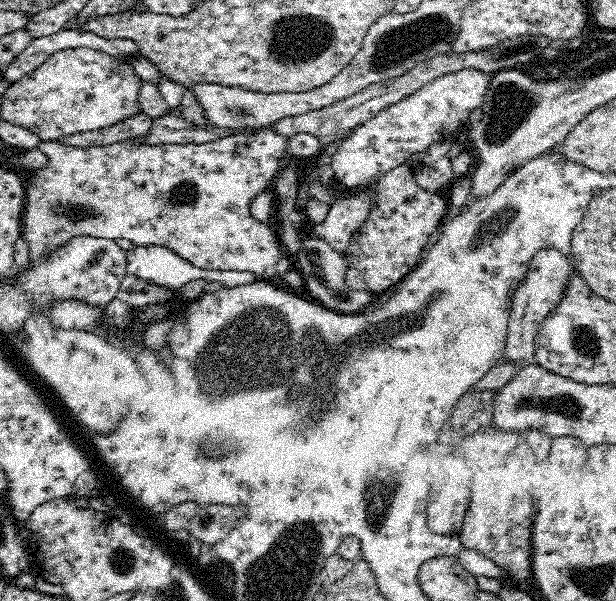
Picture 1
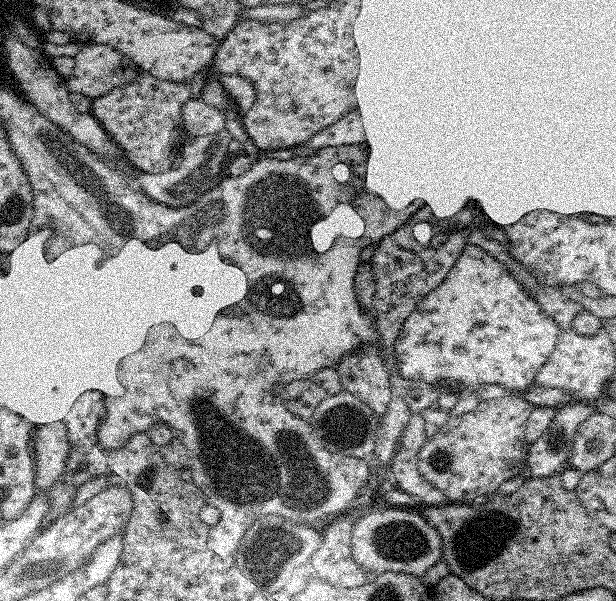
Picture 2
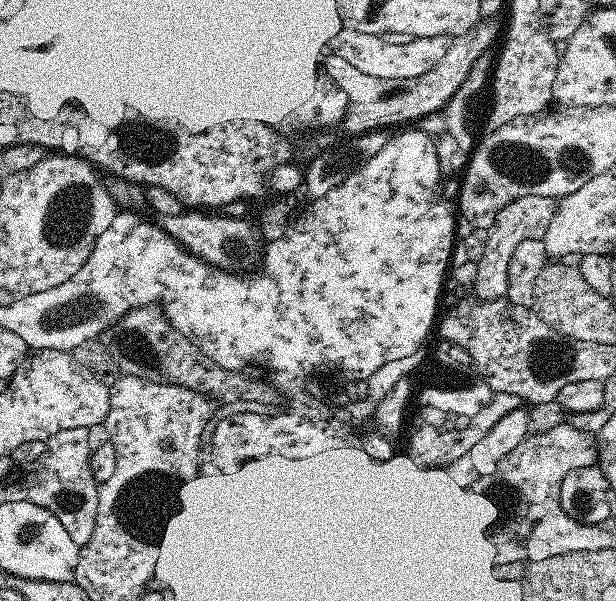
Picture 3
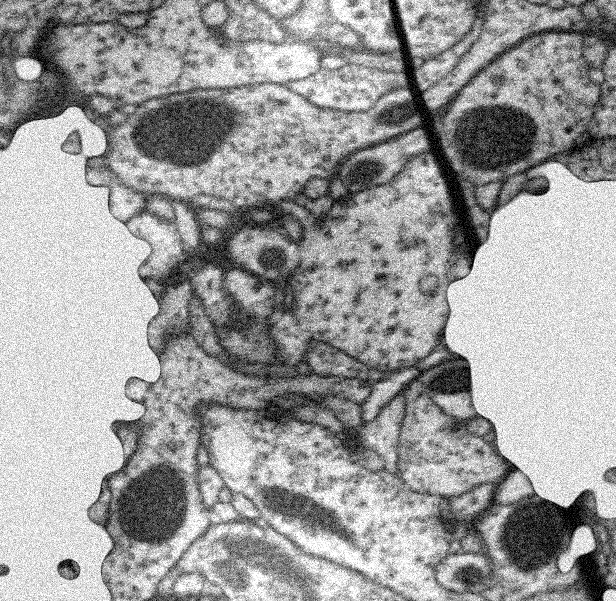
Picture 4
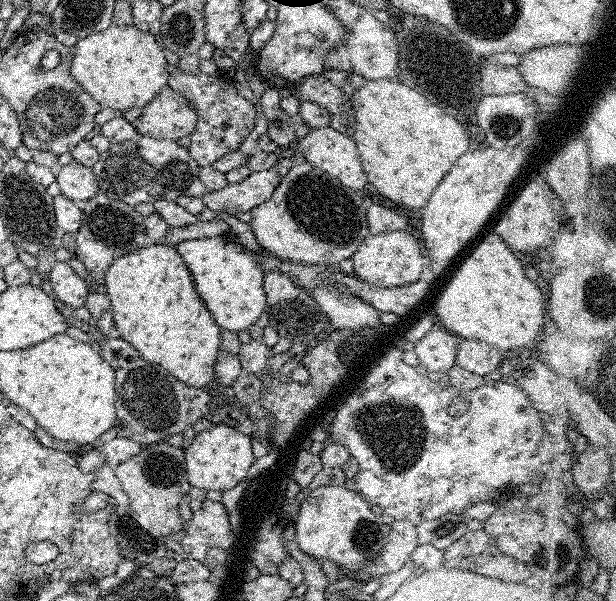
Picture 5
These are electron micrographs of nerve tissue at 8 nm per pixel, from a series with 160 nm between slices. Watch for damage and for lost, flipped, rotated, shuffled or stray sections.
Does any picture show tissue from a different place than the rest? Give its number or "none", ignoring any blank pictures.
5

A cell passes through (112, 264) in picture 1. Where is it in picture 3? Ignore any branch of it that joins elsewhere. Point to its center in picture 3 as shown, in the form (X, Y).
(550, 154)

